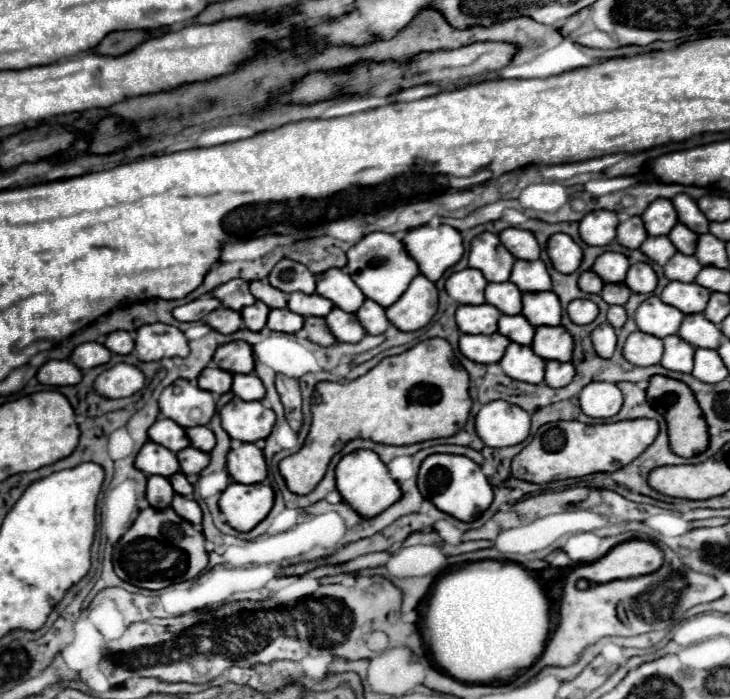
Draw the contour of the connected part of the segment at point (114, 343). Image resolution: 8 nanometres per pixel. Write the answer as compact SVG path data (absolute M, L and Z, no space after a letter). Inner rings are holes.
M114 331L106 337L104 345L112 351L112 353L118 353L118 355L128 355L132 349L134 349L134 339L128 331Z

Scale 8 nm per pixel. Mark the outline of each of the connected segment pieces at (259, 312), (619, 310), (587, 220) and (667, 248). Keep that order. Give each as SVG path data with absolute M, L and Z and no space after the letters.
M256 301L254 305L250 307L244 307L242 309L242 317L244 317L244 325L250 329L250 331L260 331L266 321L268 321L268 305L264 305L262 301Z
M612 305L608 309L608 321L612 327L622 327L626 323L626 309L622 305Z
M590 211L580 221L580 237L588 245L608 245L616 237L618 217L614 211Z
M648 237L640 245L640 251L646 253L658 265L664 265L676 253L676 247L672 245L672 241L668 237Z

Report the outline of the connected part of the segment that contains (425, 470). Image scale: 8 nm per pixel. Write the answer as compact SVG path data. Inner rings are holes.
M436 453L422 461L420 473L418 473L418 489L422 495L428 495L440 511L460 519L460 521L472 521L478 513L486 511L494 499L494 491L482 473L480 465L464 455L446 455ZM434 495L434 497L430 497Z

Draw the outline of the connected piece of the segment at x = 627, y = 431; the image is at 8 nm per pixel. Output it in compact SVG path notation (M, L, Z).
M632 419L586 425L580 421L554 421L538 429L534 439L514 457L512 475L530 483L550 483L568 477L584 477L598 471L616 471L634 461L658 435L658 421Z

